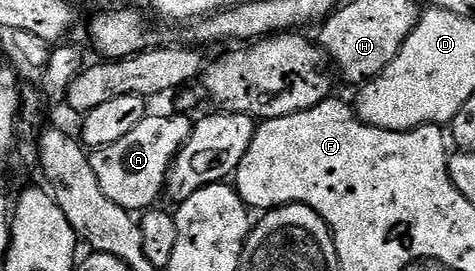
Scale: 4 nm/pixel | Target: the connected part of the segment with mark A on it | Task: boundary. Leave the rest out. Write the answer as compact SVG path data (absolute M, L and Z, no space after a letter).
M148 115L143 118L129 135L117 139L117 143L109 143L109 147L101 147L90 154L93 175L97 175L97 183L101 183L101 191L117 203L117 207L129 209L132 211L146 211L156 204L158 197L162 198L167 184L167 171L171 168L171 162L175 160L183 144L189 139L191 127L193 124L190 116L179 115L183 117L154 117Z

